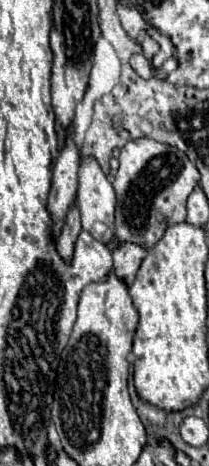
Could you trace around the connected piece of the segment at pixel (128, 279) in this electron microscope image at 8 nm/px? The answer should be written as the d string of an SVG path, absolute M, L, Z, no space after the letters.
M115 244L115 252L113 252L115 274L117 274L117 278L125 286L131 286L131 282L135 280L135 274L139 270L145 254L147 254L147 250L143 250L141 246L135 246L135 244Z

